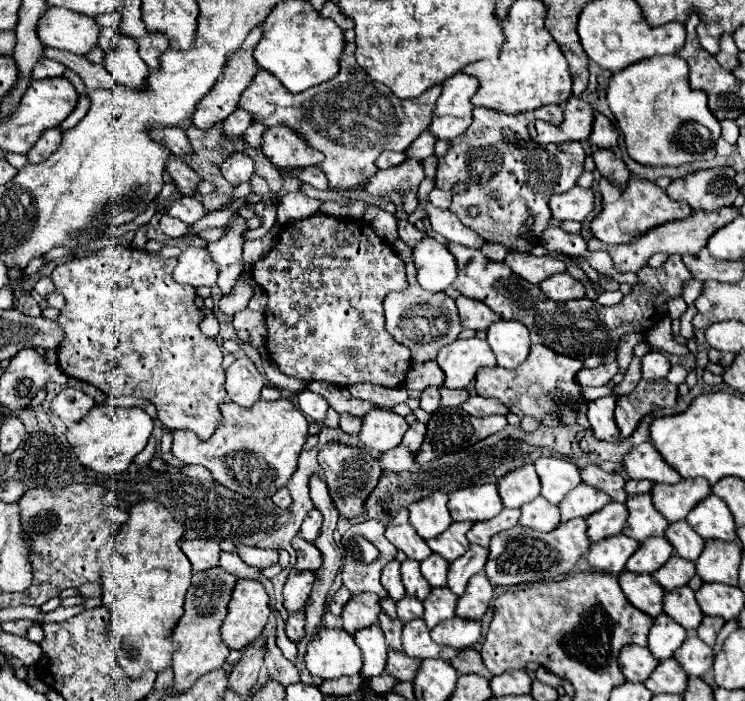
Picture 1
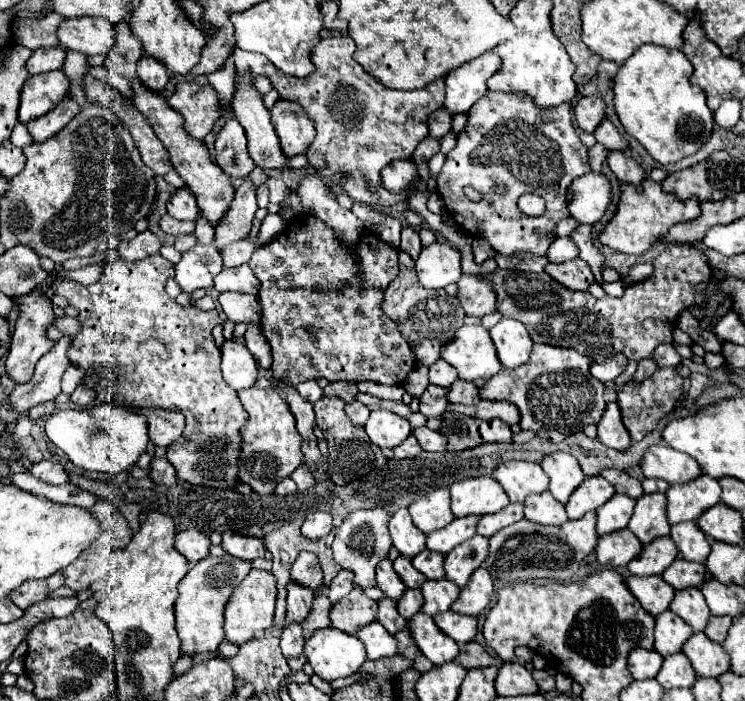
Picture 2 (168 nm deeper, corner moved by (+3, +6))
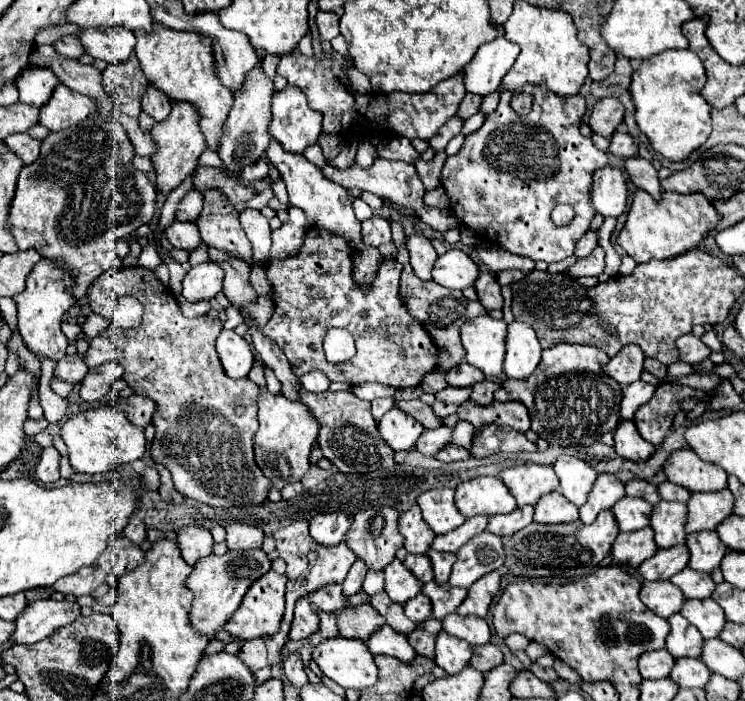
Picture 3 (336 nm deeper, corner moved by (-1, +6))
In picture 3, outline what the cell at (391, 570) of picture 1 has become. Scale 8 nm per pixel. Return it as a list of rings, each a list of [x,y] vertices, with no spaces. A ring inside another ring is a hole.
[[[393,560],[387,568],[385,568],[385,592],[389,594],[391,600],[405,604],[407,600],[411,600],[413,596],[417,596],[421,592],[421,582],[413,576],[413,572],[409,572],[401,560]]]

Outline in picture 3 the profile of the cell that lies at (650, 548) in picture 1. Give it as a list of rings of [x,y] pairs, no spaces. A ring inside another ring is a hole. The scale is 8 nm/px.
[[[687,546],[659,550],[655,556],[651,556],[639,566],[639,572],[645,580],[669,580],[673,574],[687,568],[689,556],[691,554]]]

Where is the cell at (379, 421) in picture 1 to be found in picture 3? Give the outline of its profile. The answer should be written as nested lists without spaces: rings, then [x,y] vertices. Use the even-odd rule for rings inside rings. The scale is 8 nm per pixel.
[[[401,408],[389,410],[381,420],[379,420],[379,432],[383,440],[395,450],[395,452],[407,452],[413,450],[419,436],[423,434],[423,426],[403,412]]]

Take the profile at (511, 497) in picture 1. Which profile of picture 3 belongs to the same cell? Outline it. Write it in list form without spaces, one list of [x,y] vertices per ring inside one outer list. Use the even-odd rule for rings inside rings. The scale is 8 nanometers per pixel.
[[[521,464],[521,466],[503,470],[499,478],[515,496],[519,506],[525,506],[525,504],[535,506],[543,494],[559,490],[559,480],[551,466]]]

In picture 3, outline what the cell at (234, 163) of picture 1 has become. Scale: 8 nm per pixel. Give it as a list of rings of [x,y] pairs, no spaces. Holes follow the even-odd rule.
[[[263,66],[253,68],[245,80],[243,86],[235,94],[235,104],[225,120],[223,126],[223,136],[221,136],[221,148],[219,148],[219,158],[227,166],[227,170],[239,172],[241,168],[253,164],[265,154],[265,148],[269,146],[269,120],[271,120],[271,98],[275,94],[273,80],[269,80],[263,72]]]

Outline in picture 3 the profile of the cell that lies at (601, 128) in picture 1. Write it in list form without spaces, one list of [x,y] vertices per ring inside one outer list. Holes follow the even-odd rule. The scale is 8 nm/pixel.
[[[615,132],[611,136],[611,146],[609,146],[609,152],[617,158],[633,158],[639,154],[639,148],[635,144],[635,140],[629,136],[629,134],[623,134],[623,132]]]

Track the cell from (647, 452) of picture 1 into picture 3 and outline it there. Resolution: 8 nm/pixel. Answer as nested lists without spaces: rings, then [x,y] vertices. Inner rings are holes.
[[[677,450],[665,462],[667,480],[691,492],[719,492],[727,488],[727,474],[709,462],[703,462],[695,452]]]

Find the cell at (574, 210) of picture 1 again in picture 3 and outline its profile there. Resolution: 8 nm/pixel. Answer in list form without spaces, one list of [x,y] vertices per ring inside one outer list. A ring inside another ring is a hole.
[[[605,166],[593,176],[593,208],[603,216],[621,216],[627,208],[627,178],[619,168]]]

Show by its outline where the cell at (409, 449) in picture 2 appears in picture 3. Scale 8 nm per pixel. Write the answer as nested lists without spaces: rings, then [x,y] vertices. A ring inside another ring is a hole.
[[[441,426],[441,428],[435,428],[435,430],[425,430],[421,440],[417,442],[417,450],[421,454],[429,454],[429,456],[435,456],[441,448],[445,448],[447,444],[453,442],[453,428],[449,426]]]

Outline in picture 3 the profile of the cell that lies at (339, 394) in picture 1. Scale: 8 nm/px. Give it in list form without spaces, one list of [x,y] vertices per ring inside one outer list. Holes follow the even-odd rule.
[[[407,400],[407,402],[397,402],[397,406],[401,406],[405,412],[411,412],[413,418],[417,418],[425,428],[437,428],[443,424],[443,420],[439,416],[435,416],[433,408],[421,400]]]

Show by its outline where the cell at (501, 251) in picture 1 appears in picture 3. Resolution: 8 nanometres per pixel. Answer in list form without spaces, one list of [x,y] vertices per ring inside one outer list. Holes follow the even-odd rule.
[[[483,270],[479,280],[475,282],[475,290],[479,294],[479,300],[481,304],[487,308],[487,310],[495,310],[495,308],[503,308],[503,296],[501,296],[501,286],[495,278],[493,272],[489,270]]]

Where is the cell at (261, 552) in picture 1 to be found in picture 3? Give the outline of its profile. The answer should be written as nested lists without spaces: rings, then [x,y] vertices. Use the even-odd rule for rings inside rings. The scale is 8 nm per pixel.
[[[233,522],[225,526],[227,532],[227,546],[229,550],[249,550],[249,548],[261,548],[263,544],[263,530],[243,524],[243,522]]]

